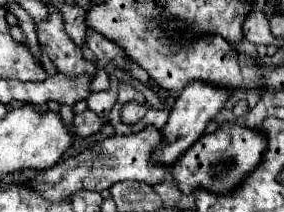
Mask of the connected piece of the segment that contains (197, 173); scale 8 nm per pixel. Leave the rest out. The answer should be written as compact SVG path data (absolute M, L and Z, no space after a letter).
M225 123L215 133L205 133L171 167L173 183L185 195L195 193L195 189L199 189L199 187L205 187L205 189L215 191L215 193L227 193L227 191L235 189L241 183L241 179L247 173L251 173L251 169L255 169L255 165L259 165L261 155L265 153L265 145L267 145L265 137L259 131L239 127L233 123Z

